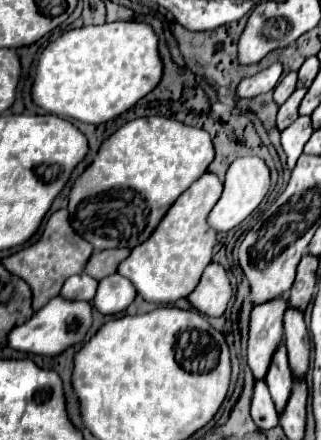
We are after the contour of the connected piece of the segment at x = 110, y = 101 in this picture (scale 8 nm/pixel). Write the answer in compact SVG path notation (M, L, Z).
M113 22L103 26L83 26L65 32L51 42L37 64L37 76L33 86L33 100L49 114L61 118L103 124L111 118L133 108L143 96L153 92L163 76L163 60L159 56L159 40L151 24L147 22Z

